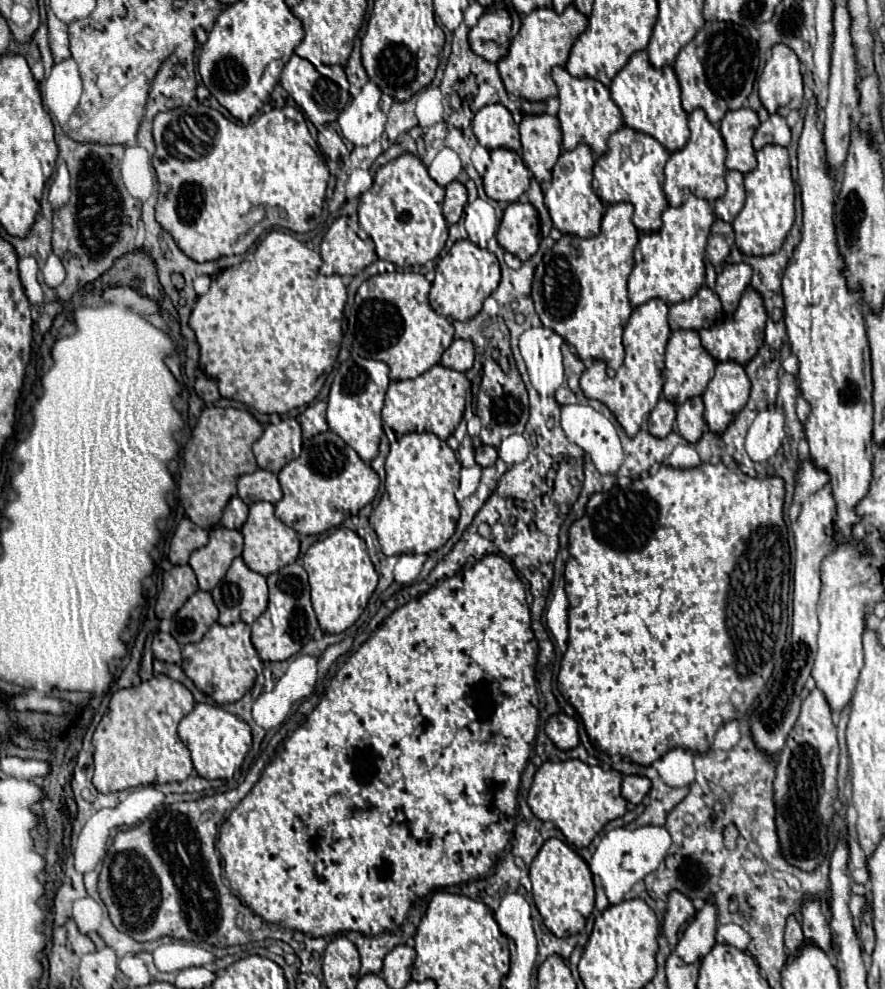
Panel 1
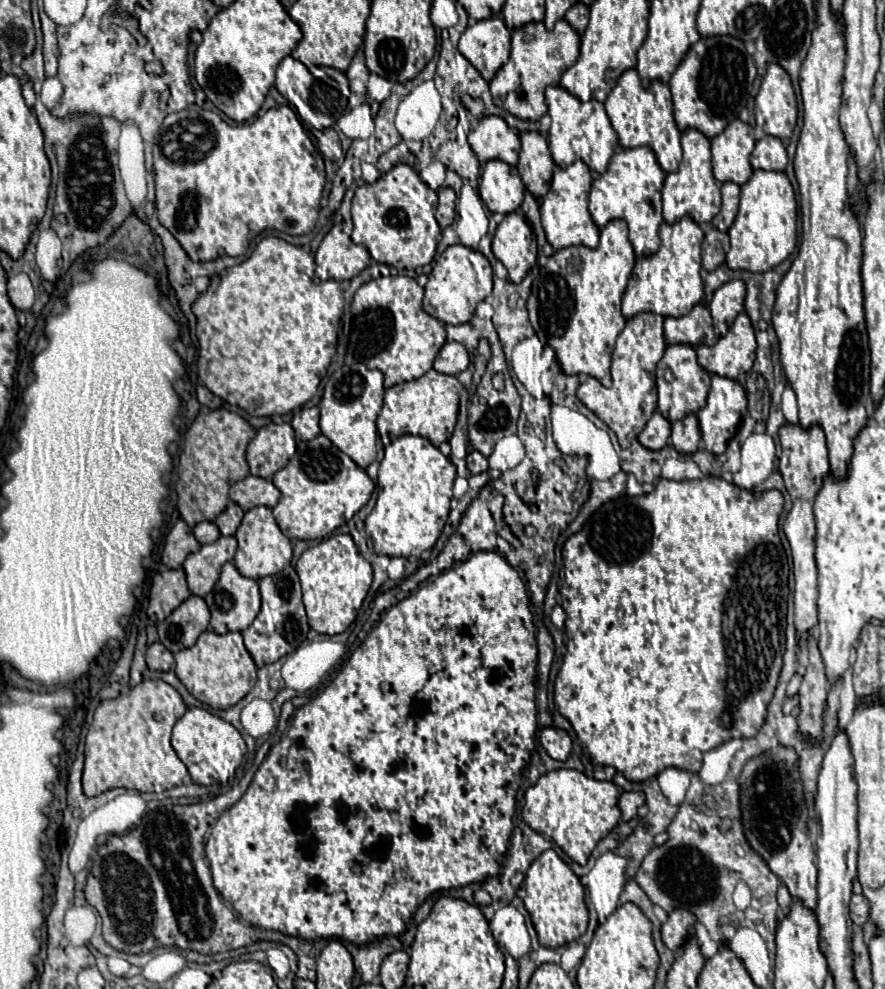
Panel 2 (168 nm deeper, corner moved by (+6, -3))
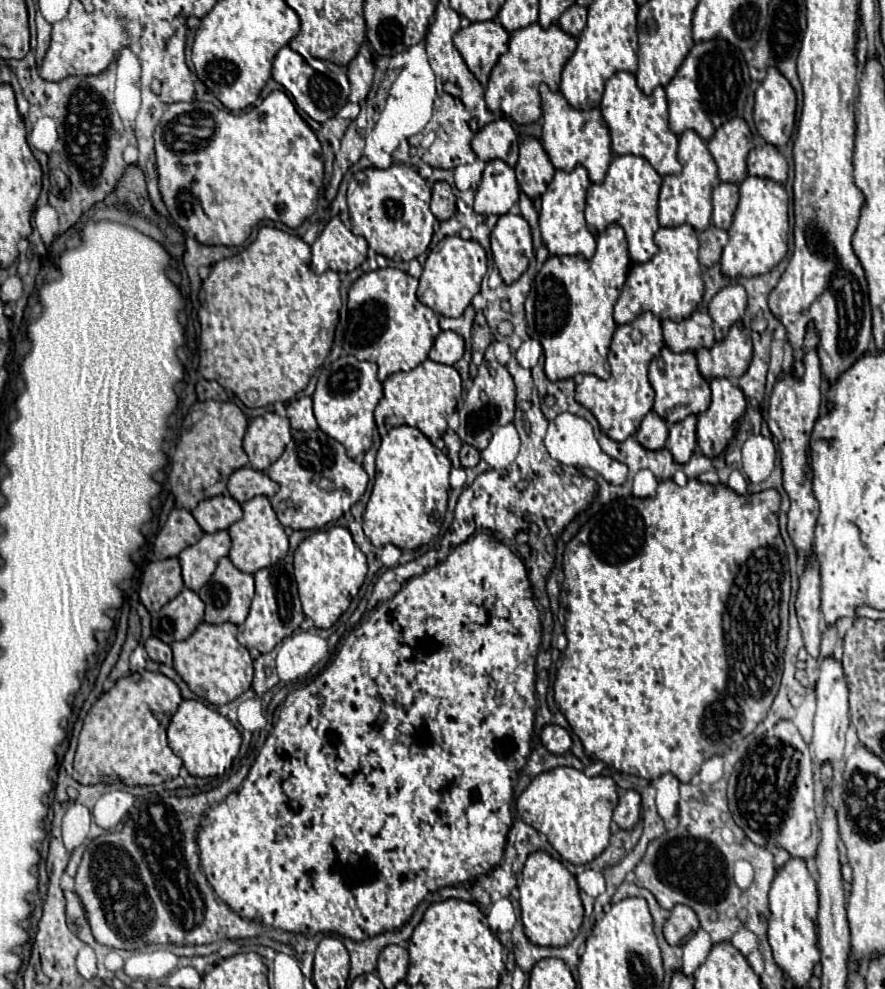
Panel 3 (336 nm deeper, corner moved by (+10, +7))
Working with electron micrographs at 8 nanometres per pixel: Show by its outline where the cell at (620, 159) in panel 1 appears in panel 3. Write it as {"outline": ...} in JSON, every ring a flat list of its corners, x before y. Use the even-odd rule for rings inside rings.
{"outline":[[634,154,614,156,610,162,610,170,600,184,592,184,586,196,586,222,594,234,602,232,608,224,618,222,628,240,628,252,632,262,642,264,648,262,656,254,654,232,660,228,656,208,658,208,658,192,660,192,662,176,652,168,652,164]]}

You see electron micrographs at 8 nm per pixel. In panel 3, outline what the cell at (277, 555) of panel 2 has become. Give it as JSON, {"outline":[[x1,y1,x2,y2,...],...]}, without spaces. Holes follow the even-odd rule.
{"outline":[[256,496,248,502,242,504,244,516,242,520,234,522,228,532,232,538,232,548,228,558,232,560,232,564,248,574,258,572,260,568,266,568,270,564,276,564,280,558,284,558,288,554,288,536,284,532,284,526,280,524,276,512,270,506,270,500,266,496]]}

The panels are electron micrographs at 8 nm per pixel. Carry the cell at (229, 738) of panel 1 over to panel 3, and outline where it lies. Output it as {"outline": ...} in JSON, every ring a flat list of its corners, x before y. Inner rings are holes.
{"outline":[[184,700,168,726,168,744,172,752,182,758,192,776,200,778,224,774,238,756,240,742,240,732,232,726,232,722,198,700]]}

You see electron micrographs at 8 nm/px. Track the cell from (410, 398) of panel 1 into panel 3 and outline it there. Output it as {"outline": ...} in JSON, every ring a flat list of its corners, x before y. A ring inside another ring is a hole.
{"outline":[[424,360,414,370,398,372,384,380,384,396,374,411,376,426,378,424,382,430,384,424,387,430,402,424,416,426,424,436,430,438,430,442,436,442,448,430,448,418,456,410,460,396,460,374,454,370,454,366]]}

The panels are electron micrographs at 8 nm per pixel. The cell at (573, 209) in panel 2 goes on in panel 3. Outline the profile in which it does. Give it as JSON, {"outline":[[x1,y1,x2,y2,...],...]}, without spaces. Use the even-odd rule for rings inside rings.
{"outline":[[580,164,570,172,556,170,554,180,548,184,546,194,542,196,540,230,542,230,542,240,548,246,550,254,554,254,554,256,582,254,586,258,592,258,592,254,596,252,596,236,590,232,590,228,584,220,584,204,586,204,588,186,590,186,588,172]]}

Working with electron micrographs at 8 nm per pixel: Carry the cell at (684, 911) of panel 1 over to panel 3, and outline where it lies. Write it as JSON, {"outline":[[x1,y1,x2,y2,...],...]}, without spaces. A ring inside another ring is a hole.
{"outline":[[674,906,670,916,664,922,664,938,670,946,680,946,686,938,690,938,698,928,698,918,688,906]]}

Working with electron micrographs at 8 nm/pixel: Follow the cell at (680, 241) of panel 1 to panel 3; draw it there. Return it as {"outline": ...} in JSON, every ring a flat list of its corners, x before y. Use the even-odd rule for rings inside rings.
{"outline":[[688,224,680,226,662,226,654,234,654,242,658,244,658,254,644,264,634,264,628,272,622,294,614,306,616,324,632,322,642,312,650,310,656,316,680,320,692,314,702,302,704,280,702,280,702,264,698,262,698,236,696,230]]}

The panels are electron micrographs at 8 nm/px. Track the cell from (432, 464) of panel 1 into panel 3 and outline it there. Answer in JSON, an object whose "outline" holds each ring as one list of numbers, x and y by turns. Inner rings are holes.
{"outline":[[384,424,384,430,378,428,378,431,381,444,375,460,374,488,364,512,364,534,370,538,374,546,380,548,386,544,394,544,398,548,418,548,422,544,428,544,440,532,448,504,448,488,450,488,448,474,452,464,448,456,442,450,438,450,418,428,396,426,388,432]]}

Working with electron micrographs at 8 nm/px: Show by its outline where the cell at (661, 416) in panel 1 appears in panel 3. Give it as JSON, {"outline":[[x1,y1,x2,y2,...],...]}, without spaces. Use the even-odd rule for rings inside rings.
{"outline":[[650,410,634,436,644,448,660,450,660,448,664,448,666,438,668,438,668,424,654,410]]}

